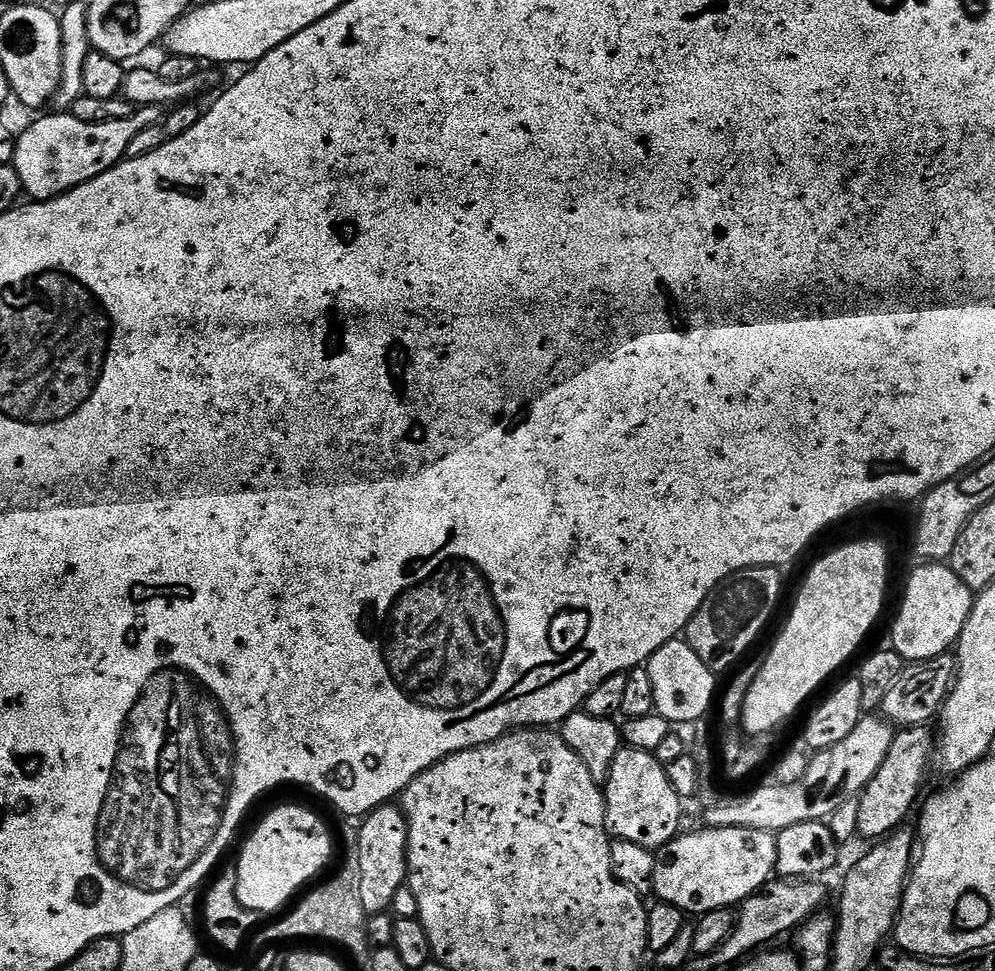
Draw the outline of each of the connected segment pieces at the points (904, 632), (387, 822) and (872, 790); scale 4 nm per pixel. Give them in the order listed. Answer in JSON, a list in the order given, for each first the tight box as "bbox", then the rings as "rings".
[{"bbox":[890,562,974,662],"rings":[[[924,562],[919,566],[921,568],[914,569],[908,576],[904,601],[892,624],[890,640],[891,647],[908,662],[945,655],[959,641],[974,603],[973,589],[968,588],[947,563]]]},{"bbox":[354,802,408,916],"rings":[[[389,802],[381,804],[379,808],[363,817],[360,833],[356,836],[356,848],[354,855],[358,858],[360,867],[360,881],[358,882],[358,894],[362,898],[362,906],[369,916],[379,912],[387,912],[392,907],[394,896],[399,887],[406,884],[408,879],[408,819],[404,816],[403,807]]]},{"bbox":[858,724,938,842],"rings":[[[928,724],[913,728],[900,728],[893,735],[892,745],[874,778],[864,787],[858,797],[858,833],[868,842],[879,842],[892,835],[900,824],[917,807],[920,796],[920,783],[928,772],[928,763],[933,763],[938,747],[937,737]]]}]

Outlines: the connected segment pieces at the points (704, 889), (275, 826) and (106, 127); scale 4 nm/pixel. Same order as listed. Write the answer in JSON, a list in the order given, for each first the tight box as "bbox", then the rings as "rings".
[{"bbox":[652,826,776,914],"rings":[[[707,826],[701,828],[701,832],[685,831],[656,852],[652,892],[659,903],[678,906],[678,910],[682,910],[685,914],[692,914],[692,912],[696,912],[695,914],[703,914],[710,910],[718,910],[719,908],[735,909],[747,896],[754,895],[759,888],[764,887],[765,884],[773,879],[774,873],[776,872],[776,837],[773,833],[754,830],[753,828],[709,828]]]},{"bbox":[235,804,332,914],"rings":[[[284,804],[253,830],[240,852],[240,861],[235,861],[238,902],[257,914],[279,913],[279,908],[303,884],[311,885],[317,879],[315,876],[327,866],[331,856],[332,836],[327,826],[310,809]]]},{"bbox":[12,107,160,201],"rings":[[[159,107],[136,108],[131,116],[110,122],[78,122],[71,114],[52,114],[36,120],[16,138],[16,153],[12,159],[20,179],[21,189],[28,192],[33,201],[52,200],[63,196],[72,188],[90,182],[98,174],[110,170],[128,156],[134,134],[142,134],[152,124],[160,124]]]}]

